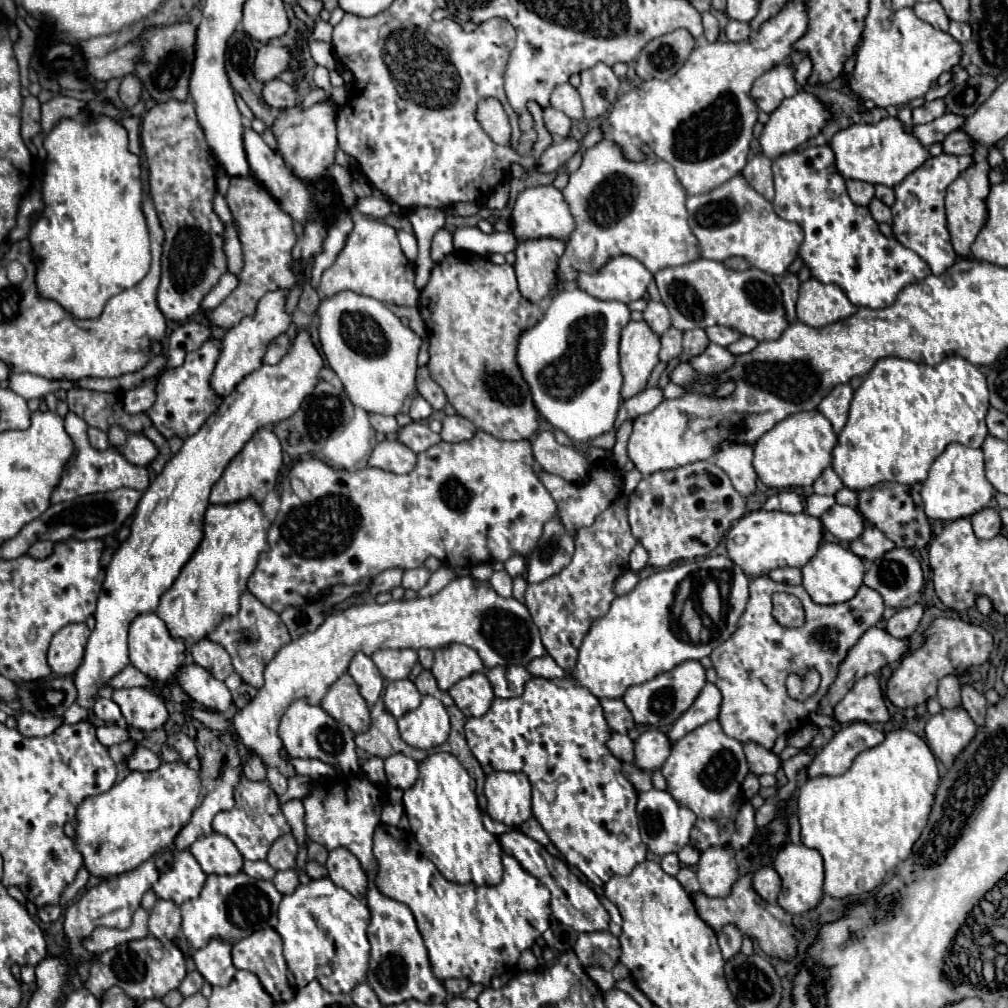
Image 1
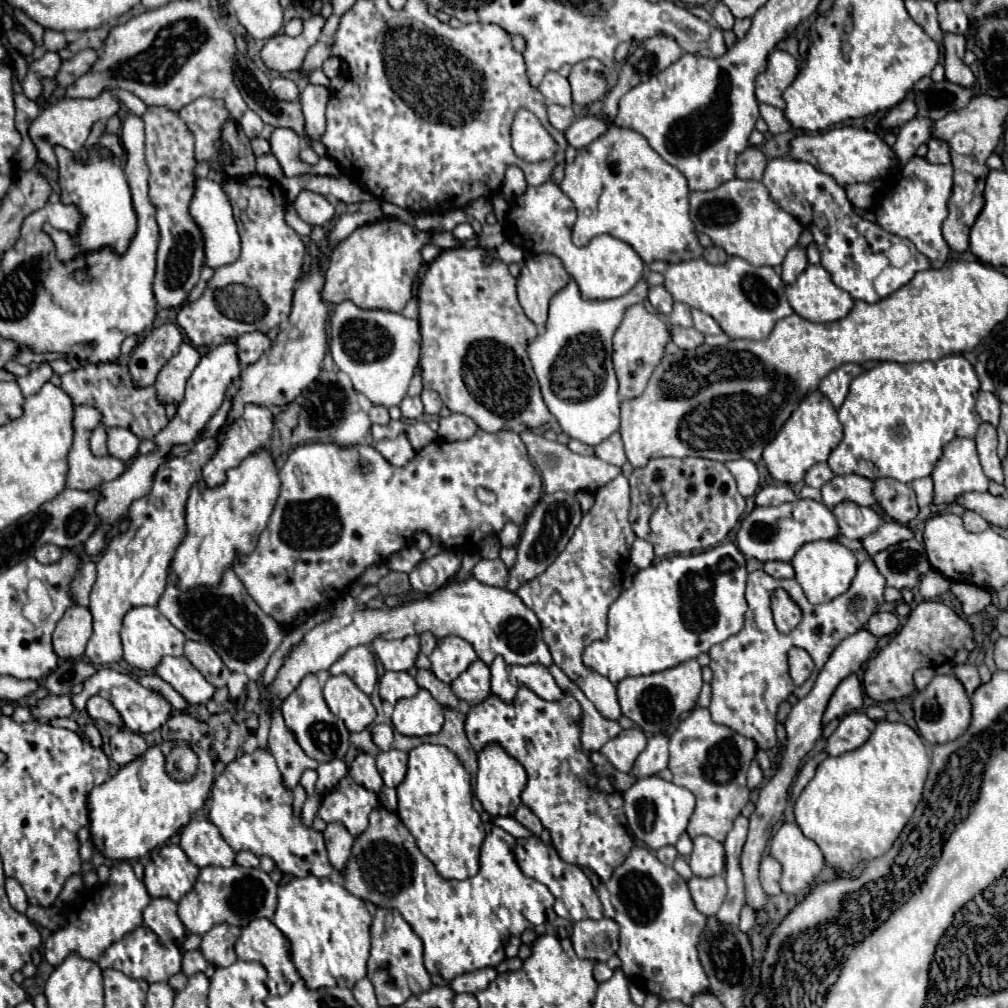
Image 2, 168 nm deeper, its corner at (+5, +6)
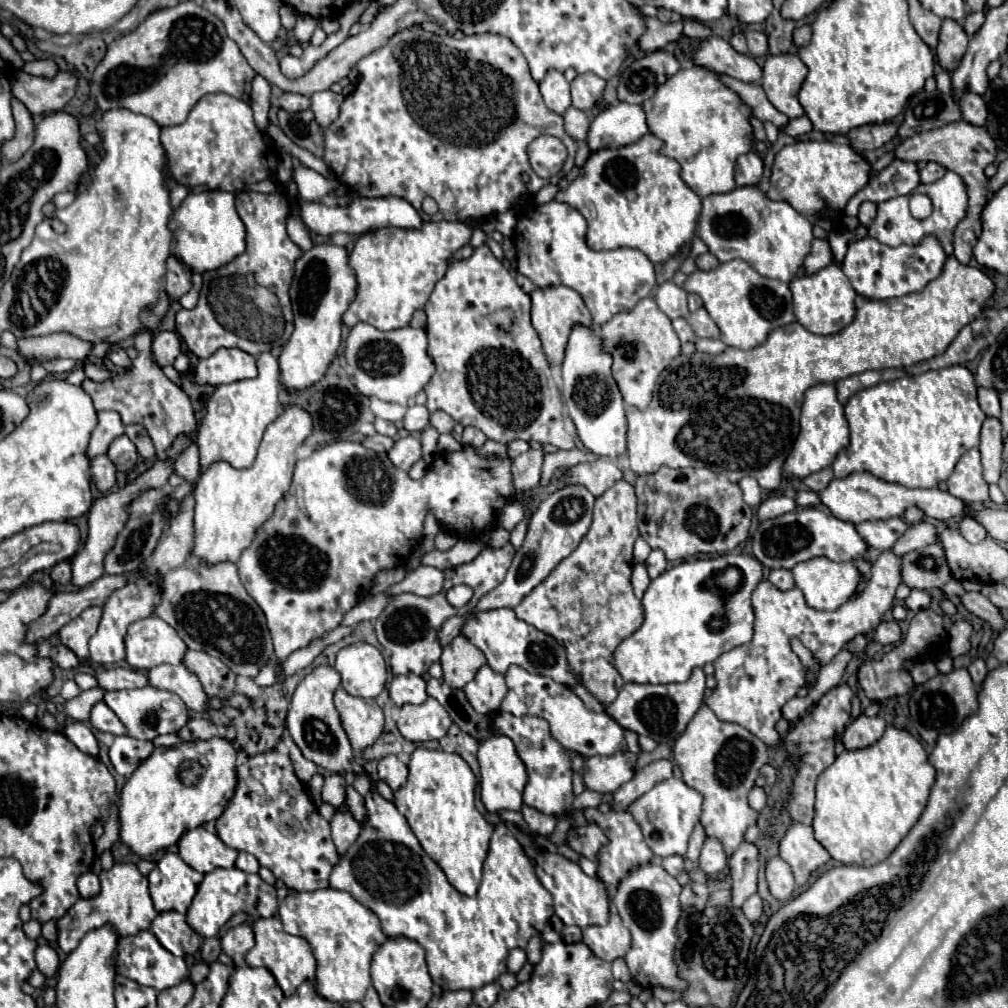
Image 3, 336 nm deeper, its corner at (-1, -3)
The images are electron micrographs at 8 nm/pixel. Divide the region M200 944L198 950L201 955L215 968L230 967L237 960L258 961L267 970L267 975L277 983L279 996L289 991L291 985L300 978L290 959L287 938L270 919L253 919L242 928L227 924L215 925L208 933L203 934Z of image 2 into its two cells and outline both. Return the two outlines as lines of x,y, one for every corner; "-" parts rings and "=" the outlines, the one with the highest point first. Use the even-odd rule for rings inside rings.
253,919
253,921
249,922
249,925
242,927
240,937
235,942
234,951
238,960
258,961
261,963
267,970
267,975
277,983
279,996
281,996
281,993
289,991
291,985
300,978
290,959
287,938
273,925
270,919
=
215,925
208,933
203,934
198,950
215,968
230,967
238,960
234,945
240,933
241,928
237,926

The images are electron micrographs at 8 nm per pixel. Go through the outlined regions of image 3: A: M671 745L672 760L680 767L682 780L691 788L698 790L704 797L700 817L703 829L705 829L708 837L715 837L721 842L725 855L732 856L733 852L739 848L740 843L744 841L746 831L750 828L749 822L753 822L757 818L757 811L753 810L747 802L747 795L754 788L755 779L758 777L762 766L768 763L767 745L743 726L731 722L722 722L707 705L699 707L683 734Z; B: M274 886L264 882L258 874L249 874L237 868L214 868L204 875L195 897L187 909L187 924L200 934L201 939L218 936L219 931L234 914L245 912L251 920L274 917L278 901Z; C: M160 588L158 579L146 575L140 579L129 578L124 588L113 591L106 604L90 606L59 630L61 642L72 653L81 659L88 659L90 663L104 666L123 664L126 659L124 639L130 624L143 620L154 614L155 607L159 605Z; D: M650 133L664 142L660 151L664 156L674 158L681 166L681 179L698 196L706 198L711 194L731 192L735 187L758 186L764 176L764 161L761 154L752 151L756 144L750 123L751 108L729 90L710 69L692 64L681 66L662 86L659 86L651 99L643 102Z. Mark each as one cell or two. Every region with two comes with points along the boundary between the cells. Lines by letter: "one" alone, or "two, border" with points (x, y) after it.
A: one
B: one
C: two, border (102, 607), (96, 632), (87, 643), (88, 658)
D: two, border (751, 151), (742, 153), (735, 161), (733, 178), (736, 186)

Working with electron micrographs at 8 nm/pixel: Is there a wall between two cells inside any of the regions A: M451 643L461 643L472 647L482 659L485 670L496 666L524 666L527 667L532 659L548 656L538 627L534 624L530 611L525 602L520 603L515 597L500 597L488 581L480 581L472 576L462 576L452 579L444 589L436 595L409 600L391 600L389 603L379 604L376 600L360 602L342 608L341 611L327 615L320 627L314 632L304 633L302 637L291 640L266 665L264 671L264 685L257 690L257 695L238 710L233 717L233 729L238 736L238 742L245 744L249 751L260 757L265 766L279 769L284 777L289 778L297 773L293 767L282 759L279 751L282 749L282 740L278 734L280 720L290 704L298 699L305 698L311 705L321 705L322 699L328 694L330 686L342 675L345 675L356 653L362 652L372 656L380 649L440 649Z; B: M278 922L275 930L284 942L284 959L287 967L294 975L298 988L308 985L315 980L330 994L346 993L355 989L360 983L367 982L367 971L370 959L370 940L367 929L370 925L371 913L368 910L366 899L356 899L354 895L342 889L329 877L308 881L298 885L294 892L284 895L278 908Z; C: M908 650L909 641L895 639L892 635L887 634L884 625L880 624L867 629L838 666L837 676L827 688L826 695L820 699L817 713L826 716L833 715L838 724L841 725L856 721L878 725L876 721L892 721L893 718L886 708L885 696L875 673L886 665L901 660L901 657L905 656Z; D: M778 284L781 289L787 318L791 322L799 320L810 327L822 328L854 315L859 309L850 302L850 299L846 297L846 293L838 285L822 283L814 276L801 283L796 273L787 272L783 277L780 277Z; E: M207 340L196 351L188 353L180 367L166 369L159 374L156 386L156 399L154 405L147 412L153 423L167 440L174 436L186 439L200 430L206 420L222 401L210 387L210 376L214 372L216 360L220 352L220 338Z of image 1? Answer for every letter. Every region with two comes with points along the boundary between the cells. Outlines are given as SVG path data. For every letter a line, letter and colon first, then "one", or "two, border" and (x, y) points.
A: one
B: one
C: two, border (874, 674), (870, 673), (862, 676), (836, 704), (833, 714)
D: two, border (801, 283), (798, 287), (798, 295), (794, 304), (797, 319)
E: one

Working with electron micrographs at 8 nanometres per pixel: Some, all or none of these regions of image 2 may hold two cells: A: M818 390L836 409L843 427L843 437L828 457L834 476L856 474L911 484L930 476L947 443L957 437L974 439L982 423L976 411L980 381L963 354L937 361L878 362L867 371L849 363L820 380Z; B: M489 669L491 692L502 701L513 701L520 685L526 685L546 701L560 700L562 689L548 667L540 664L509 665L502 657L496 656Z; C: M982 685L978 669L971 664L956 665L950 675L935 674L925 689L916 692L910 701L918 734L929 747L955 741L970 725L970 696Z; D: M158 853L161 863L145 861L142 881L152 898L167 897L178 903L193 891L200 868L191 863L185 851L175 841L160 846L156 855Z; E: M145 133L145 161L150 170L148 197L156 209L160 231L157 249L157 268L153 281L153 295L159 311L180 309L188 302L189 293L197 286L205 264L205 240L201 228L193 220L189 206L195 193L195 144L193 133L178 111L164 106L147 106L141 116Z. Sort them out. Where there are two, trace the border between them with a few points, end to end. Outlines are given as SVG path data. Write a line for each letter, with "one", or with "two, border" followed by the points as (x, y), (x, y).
A: two, border (862, 370), (850, 383), (844, 400), (836, 410)
B: one
C: two, border (951, 674), (960, 682), (964, 691), (969, 696)
D: one
E: one

